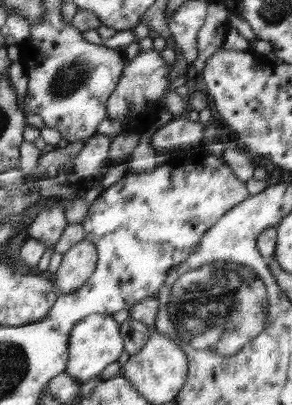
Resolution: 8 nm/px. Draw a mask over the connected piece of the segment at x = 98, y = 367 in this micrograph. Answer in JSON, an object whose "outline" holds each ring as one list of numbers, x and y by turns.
{"outline":[[92,313,74,325,72,336,69,338,69,363,66,365,66,374,76,378,82,385,102,373,124,350,125,341,122,341,120,323,114,320,112,315]]}

